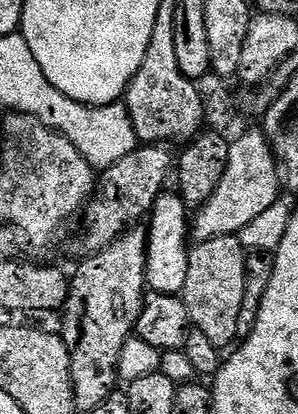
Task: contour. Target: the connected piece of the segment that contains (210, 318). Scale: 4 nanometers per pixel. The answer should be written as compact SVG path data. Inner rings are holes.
M239 235L199 241L188 254L182 295L191 327L202 330L221 350L227 349L227 344L235 345L238 340L238 313L242 311L242 298L246 294L245 255Z

